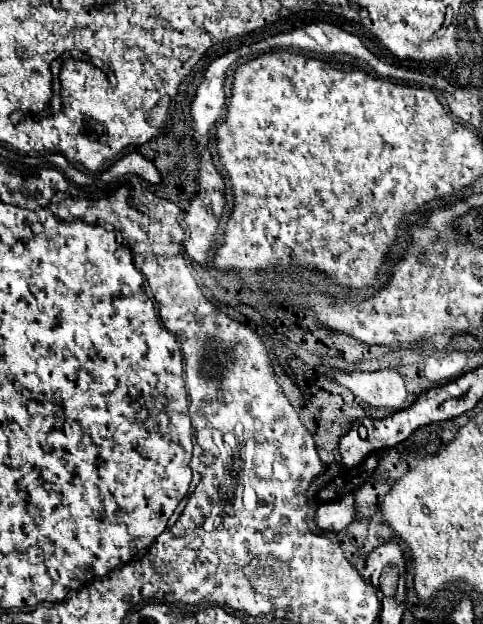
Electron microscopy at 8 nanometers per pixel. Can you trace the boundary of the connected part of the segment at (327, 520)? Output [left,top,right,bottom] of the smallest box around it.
[316,495,356,531]

